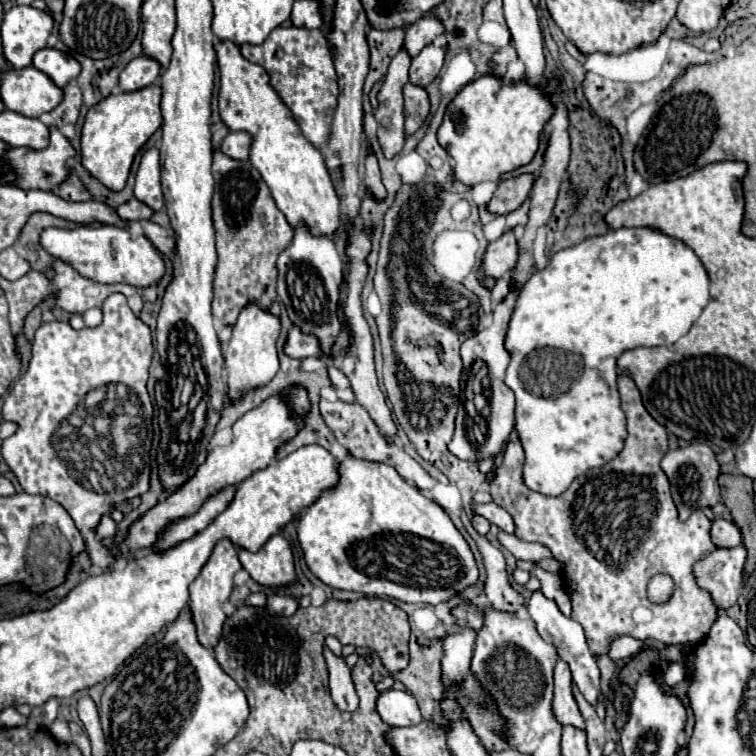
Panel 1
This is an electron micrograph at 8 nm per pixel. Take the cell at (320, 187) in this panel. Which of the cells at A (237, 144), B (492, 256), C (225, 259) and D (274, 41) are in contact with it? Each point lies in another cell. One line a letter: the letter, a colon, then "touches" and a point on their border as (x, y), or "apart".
A: touches (248, 138)
B: apart
C: touches (271, 193)
D: touches (281, 98)

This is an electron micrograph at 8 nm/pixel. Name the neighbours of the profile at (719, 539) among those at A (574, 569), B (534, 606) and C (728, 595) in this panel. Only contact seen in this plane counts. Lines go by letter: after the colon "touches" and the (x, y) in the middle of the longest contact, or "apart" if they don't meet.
A: touches (711, 536)
B: apart
C: touches (728, 547)

